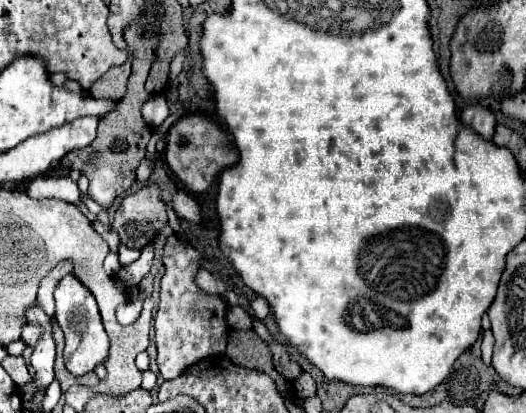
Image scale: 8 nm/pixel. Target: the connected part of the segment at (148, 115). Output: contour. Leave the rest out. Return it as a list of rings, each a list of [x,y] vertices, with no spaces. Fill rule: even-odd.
[[[154,95],[150,101],[142,105],[142,117],[150,127],[162,125],[162,121],[168,117],[168,103],[164,95]]]

